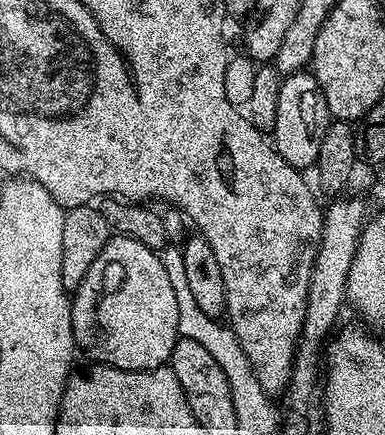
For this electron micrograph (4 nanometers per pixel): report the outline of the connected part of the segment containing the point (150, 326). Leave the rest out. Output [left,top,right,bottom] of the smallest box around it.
[69,235,179,371]

